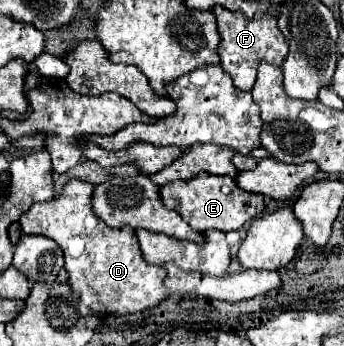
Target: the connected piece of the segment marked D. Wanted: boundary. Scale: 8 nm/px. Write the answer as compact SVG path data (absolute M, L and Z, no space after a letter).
M71 179L57 199L31 205L31 209L21 215L19 223L25 235L43 235L61 247L73 293L97 313L96 330L107 317L131 315L157 307L161 301L169 299L171 293L163 283L167 277L165 267L151 267L143 261L135 231L131 227L111 229L93 213L93 189L91 183Z

